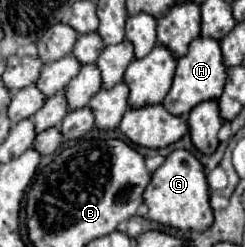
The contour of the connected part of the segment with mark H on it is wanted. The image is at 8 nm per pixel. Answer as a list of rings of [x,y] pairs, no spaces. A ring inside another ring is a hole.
[[[195,37],[189,45],[189,51],[179,59],[173,87],[167,93],[163,105],[169,113],[173,115],[185,115],[189,113],[197,103],[205,99],[219,99],[227,83],[227,65],[221,57],[221,47],[219,41],[213,41],[209,37]]]

